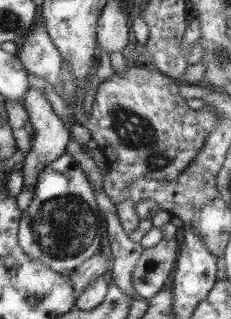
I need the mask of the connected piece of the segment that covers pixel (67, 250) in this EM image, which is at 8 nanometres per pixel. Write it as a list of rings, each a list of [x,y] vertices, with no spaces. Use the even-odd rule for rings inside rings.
[[[64,154],[52,163],[42,174],[38,175],[38,182],[34,189],[34,199],[29,203],[26,212],[22,212],[19,222],[18,241],[20,247],[29,259],[40,259],[56,273],[72,275],[72,272],[85,259],[92,257],[100,249],[100,239],[106,231],[106,218],[98,207],[94,190],[90,185],[80,163],[69,154]]]

